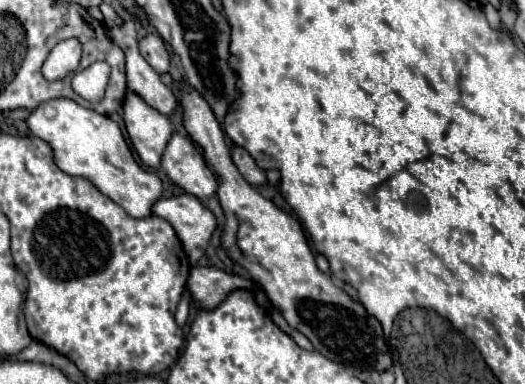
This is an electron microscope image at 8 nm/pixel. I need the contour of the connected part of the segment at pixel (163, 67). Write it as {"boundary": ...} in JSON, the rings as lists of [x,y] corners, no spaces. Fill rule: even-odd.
{"boundary":[[[146,35],[138,41],[140,55],[150,63],[150,67],[158,73],[166,73],[170,67],[170,57],[164,47],[164,41],[158,35]]]}

